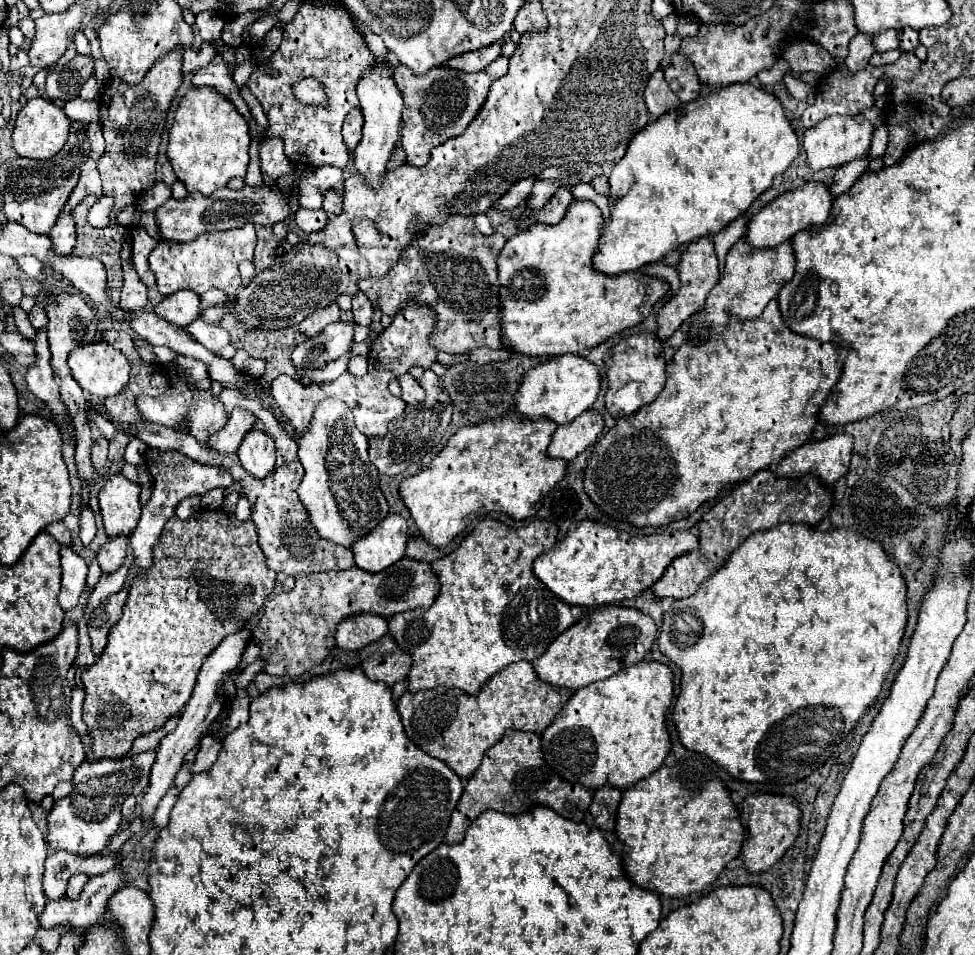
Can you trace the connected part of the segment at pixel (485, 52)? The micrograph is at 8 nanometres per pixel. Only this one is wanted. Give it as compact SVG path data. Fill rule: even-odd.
M502 42L492 44L492 48L480 48L476 52L468 52L468 54L464 52L464 56L454 56L444 66L458 68L464 72L478 72L478 70L484 70L492 60L496 60L500 56L500 50L502 50Z

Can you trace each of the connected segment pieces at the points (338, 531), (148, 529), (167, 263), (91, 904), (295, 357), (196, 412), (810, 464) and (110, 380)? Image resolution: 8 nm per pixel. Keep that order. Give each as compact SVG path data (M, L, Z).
M324 400L316 408L310 428L298 440L298 460L304 466L304 480L298 486L298 496L308 512L308 522L324 540L352 548L354 542L368 536L372 528L376 528L388 516L388 502L380 490L380 474L368 458L368 440L354 426L352 414L344 402Z
M148 450L146 454L146 466L148 472L154 480L152 486L152 498L148 500L146 506L142 506L142 516L138 526L134 528L130 536L130 546L134 550L134 568L138 570L136 576L142 576L146 570L152 568L154 562L154 546L158 542L158 536L162 534L162 528L170 516L174 516L174 510L180 500L194 496L194 494L206 494L212 488L228 488L234 484L232 476L224 472L224 468L208 468L206 464L196 464L194 460L188 460L188 456L178 454L178 452L164 452L164 450Z
M244 224L244 228L232 228L214 234L208 232L188 244L172 244L170 240L164 240L150 252L148 262L150 270L156 274L158 290L164 296L184 288L194 290L198 294L204 294L208 288L218 288L224 290L228 296L236 296L236 290L240 286L238 264L242 260L252 260L254 246L256 246L254 224Z
M120 866L100 876L92 876L84 886L80 898L76 900L62 898L56 902L46 902L46 908L40 916L40 926L52 930L70 924L72 928L88 930L102 918L108 898L114 896L114 892L122 886L124 886L124 872L120 872Z
M338 320L336 324L328 324L328 328L324 328L324 332L320 332L320 336L308 338L306 342L298 344L292 352L292 362L296 368L322 368L324 364L350 354L352 344L354 344L354 320Z
M176 380L174 386L172 386L172 390L168 390L164 396L160 396L160 398L138 396L136 404L138 404L138 410L140 410L140 414L144 418L152 418L154 422L166 424L166 426L172 426L172 428L176 428L178 422L186 416L188 418L188 426L190 426L190 434L192 436L202 436L202 440L208 440L210 434L222 430L224 422L228 420L228 416L224 414L224 406L222 406L220 400L212 398L210 392L198 392L196 396L192 396L192 392L180 380Z
M834 434L824 440L806 442L778 462L776 476L786 478L810 472L822 478L826 486L832 486L840 476L848 472L850 452L852 452L850 434Z
M104 340L72 350L68 366L84 392L102 400L106 396L120 394L130 376L128 358Z

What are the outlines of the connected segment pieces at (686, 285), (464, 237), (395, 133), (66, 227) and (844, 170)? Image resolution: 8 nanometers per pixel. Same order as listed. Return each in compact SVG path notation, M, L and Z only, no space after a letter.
M704 236L704 238L698 238L694 242L688 244L686 252L682 252L682 258L680 258L680 264L678 264L678 274L680 274L680 292L660 310L658 314L658 338L660 340L666 340L668 336L672 336L680 324L692 316L694 312L702 310L704 308L704 300L708 296L708 292L716 286L716 280L720 278L720 272L718 272L718 258L716 258L716 252L714 252L714 242L712 238Z
M454 216L444 226L430 226L420 240L410 244L398 264L382 278L364 278L360 290L378 304L382 312L394 316L404 308L404 300L416 296L438 312L438 332L432 334L432 344L442 352L470 352L478 348L502 348L500 344L500 284L498 284L498 254L506 238L498 232L482 236L474 228L472 218Z
M376 58L376 68L362 76L362 80L356 86L356 92L360 98L360 110L364 114L364 130L362 130L364 138L354 150L354 168L358 170L358 174L362 174L366 178L366 184L372 190L378 190L386 180L388 162L392 158L396 142L400 140L402 96L392 78L392 70L386 68L382 58Z
M72 214L60 216L56 226L50 230L48 236L52 240L52 252L56 252L56 256L70 256L72 248L74 248L74 242L76 242Z
M864 156L864 158L860 158L860 160L852 160L852 162L840 166L838 172L836 172L836 176L834 176L834 182L832 182L832 186L830 186L830 192L832 192L834 196L846 192L846 190L856 182L856 178L858 178L862 172L866 172L866 168L870 166L870 160L872 160L872 158L866 158L866 156Z

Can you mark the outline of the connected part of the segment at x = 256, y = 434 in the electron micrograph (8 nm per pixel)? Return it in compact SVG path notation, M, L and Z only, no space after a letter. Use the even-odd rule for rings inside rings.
M262 430L248 432L248 436L244 436L236 454L240 458L240 464L254 478L266 478L272 472L274 462L276 462L274 440Z

